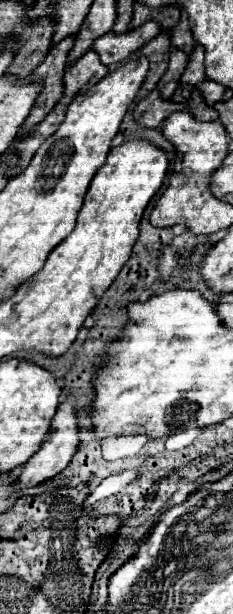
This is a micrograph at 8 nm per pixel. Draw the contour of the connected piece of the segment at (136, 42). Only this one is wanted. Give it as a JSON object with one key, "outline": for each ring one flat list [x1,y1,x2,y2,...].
{"outline":[[146,22,144,26,140,26,136,30,130,30,126,34,120,34,120,36,116,36,112,32,100,36,92,44,92,50,108,66,108,64,116,64,120,60,126,60,130,54,140,50,146,42,150,42,158,34,160,34,160,26,156,22]]}

